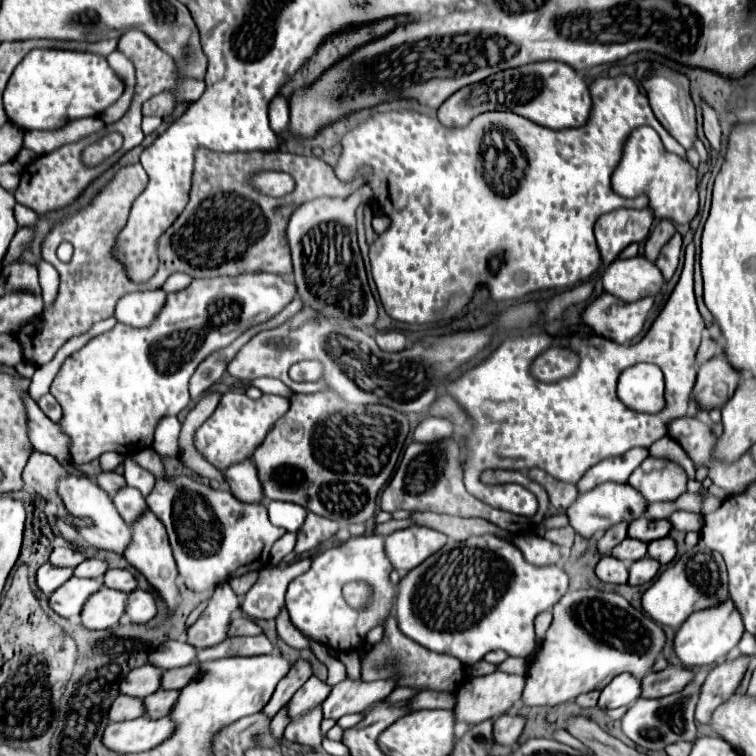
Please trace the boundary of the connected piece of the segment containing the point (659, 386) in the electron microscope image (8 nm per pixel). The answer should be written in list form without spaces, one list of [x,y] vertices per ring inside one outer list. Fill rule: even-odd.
[[[635,364],[619,376],[617,394],[633,410],[659,412],[665,406],[663,372],[653,364]]]

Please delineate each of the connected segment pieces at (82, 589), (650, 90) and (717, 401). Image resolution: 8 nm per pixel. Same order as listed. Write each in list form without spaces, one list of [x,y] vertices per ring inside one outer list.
[[[73,576],[49,596],[49,604],[63,618],[79,616],[83,610],[83,604],[87,602],[87,596],[93,596],[99,588],[103,588],[101,578],[91,580],[91,578]]]
[[[639,62],[637,64],[637,80],[645,88],[647,98],[651,102],[651,108],[657,116],[657,120],[663,124],[663,128],[685,148],[695,148],[697,140],[697,120],[695,120],[695,106],[689,96],[689,80],[683,74],[677,74],[661,64],[649,64]]]
[[[719,354],[699,368],[697,382],[689,402],[693,404],[695,410],[709,412],[709,406],[711,410],[721,408],[735,394],[737,386],[739,386],[739,374]]]

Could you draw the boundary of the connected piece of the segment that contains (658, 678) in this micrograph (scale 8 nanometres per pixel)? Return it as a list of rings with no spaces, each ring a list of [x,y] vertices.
[[[669,664],[665,670],[649,672],[641,680],[641,690],[643,690],[641,696],[643,698],[663,698],[663,696],[681,692],[693,678],[695,674],[691,670]]]

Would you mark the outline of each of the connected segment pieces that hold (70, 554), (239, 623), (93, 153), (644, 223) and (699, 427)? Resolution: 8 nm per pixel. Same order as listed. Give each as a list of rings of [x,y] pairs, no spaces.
[[[57,546],[51,552],[51,564],[55,564],[55,566],[71,566],[71,568],[75,568],[83,560],[85,560],[85,556],[75,546]]]
[[[233,618],[229,624],[229,636],[259,636],[263,630],[249,618]]]
[[[117,132],[107,134],[107,136],[101,138],[99,142],[91,144],[89,148],[85,148],[85,152],[83,152],[83,162],[89,164],[89,166],[95,166],[95,164],[103,162],[105,158],[109,158],[113,152],[117,152],[117,150],[121,148],[121,142],[123,142],[121,134],[117,134]]]
[[[619,208],[599,216],[595,222],[595,238],[601,252],[601,268],[607,268],[623,248],[633,242],[643,242],[649,236],[653,216],[649,208],[627,210]]]
[[[693,416],[675,418],[667,424],[667,436],[681,444],[681,448],[687,452],[687,456],[691,456],[695,466],[707,464],[711,460],[715,436],[711,434],[711,428],[701,420]]]

